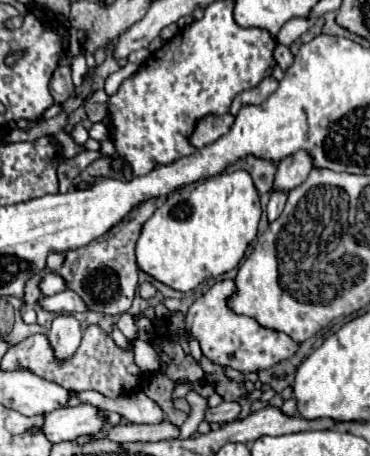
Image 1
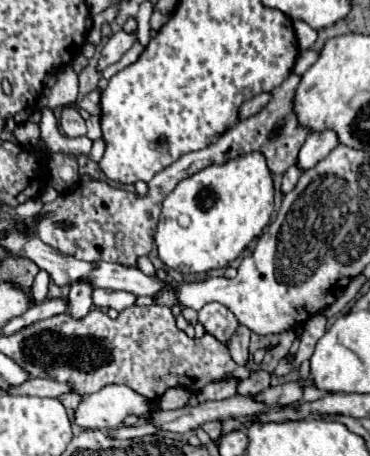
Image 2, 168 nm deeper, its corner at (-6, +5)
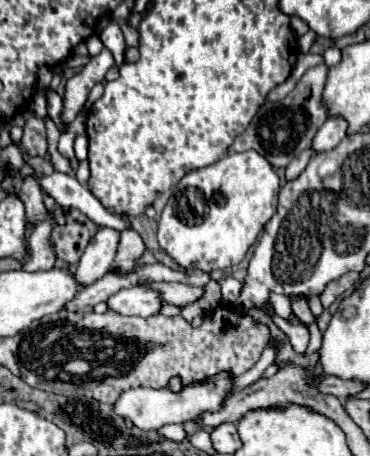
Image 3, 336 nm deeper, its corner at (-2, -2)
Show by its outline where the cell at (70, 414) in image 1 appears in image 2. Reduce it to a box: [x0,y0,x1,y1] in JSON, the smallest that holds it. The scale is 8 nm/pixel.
[76,385,154,429]

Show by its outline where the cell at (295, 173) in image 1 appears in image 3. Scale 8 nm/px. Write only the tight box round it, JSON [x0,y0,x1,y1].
[312,118,346,154]

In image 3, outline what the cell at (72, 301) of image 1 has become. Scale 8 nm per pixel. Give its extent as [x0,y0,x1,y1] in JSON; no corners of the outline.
[106,288,160,316]

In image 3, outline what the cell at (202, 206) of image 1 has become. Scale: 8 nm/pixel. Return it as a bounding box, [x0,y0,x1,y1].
[158,150,280,270]

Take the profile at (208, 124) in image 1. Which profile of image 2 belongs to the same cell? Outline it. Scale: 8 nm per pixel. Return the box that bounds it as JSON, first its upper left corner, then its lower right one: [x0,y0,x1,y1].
[240,93,272,119]

